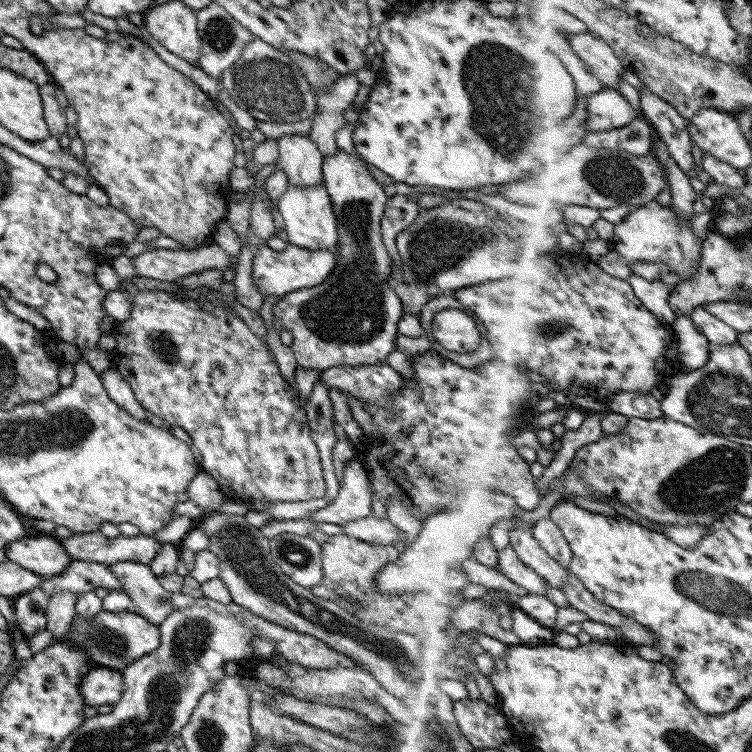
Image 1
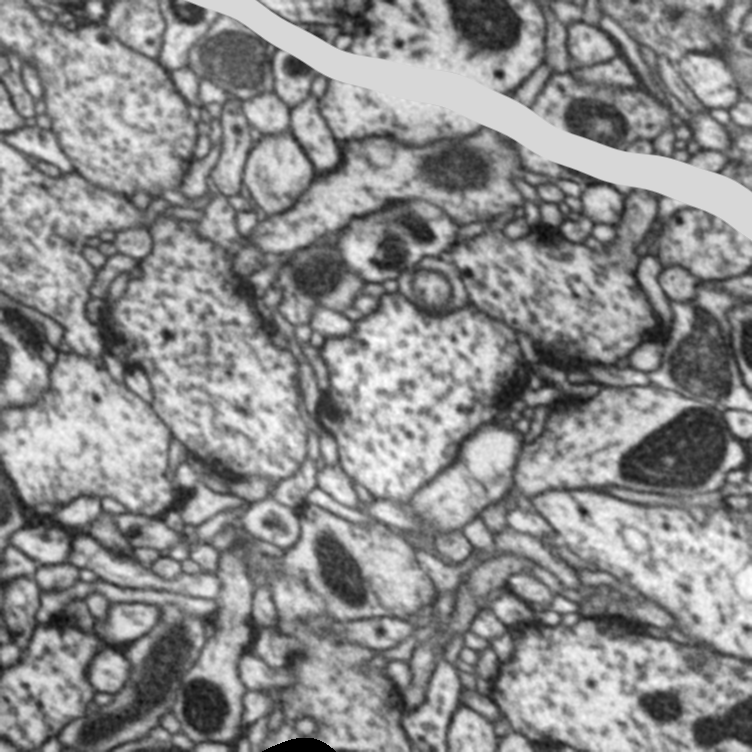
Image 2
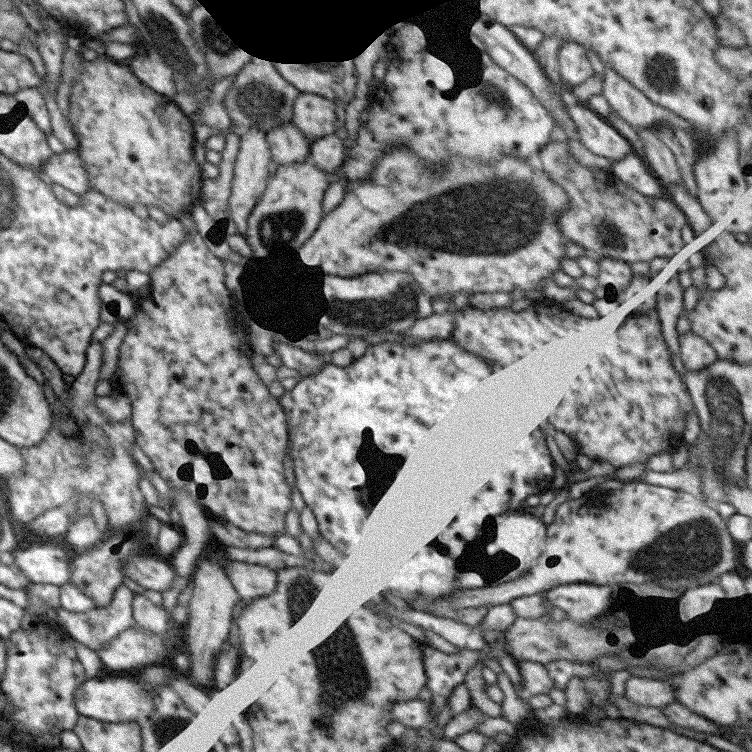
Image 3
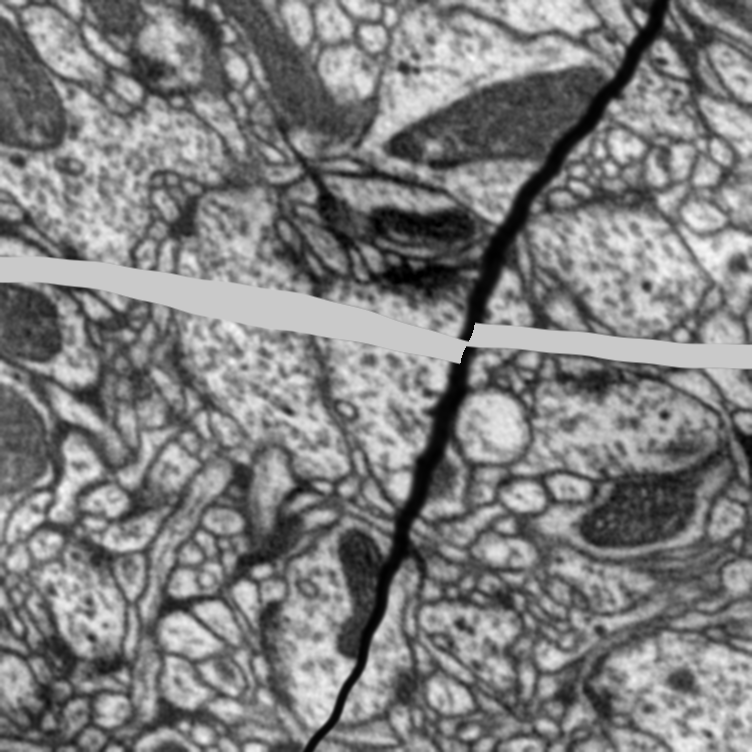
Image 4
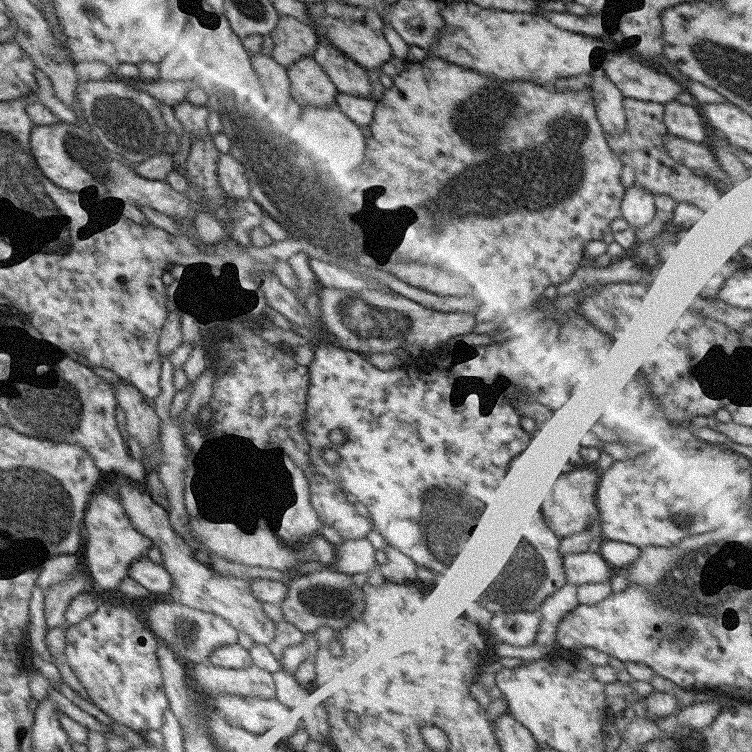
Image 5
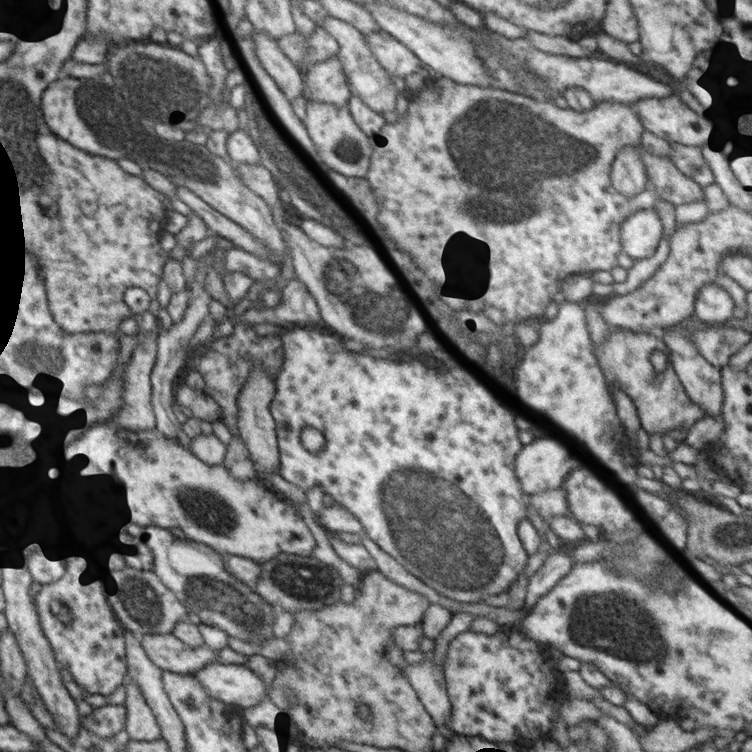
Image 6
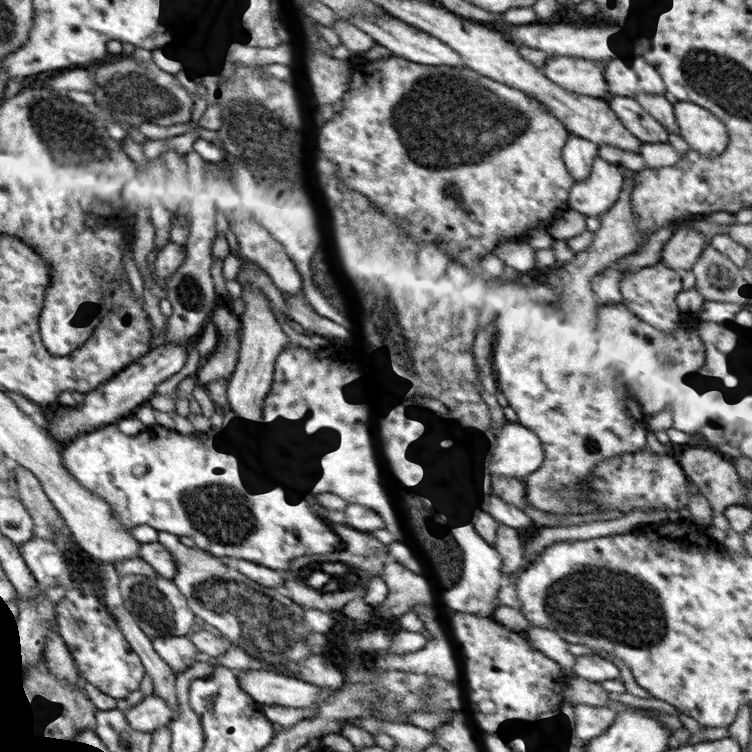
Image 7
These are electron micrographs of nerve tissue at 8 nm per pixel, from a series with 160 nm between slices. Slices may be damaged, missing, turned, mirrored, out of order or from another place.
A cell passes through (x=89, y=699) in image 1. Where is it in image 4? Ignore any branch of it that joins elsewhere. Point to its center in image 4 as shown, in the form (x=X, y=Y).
(x=179, y=633)

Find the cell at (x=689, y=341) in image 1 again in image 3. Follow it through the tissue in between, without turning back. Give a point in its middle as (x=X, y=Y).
(x=670, y=293)

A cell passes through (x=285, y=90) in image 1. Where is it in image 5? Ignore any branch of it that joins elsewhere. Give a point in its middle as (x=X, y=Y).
(x=293, y=40)

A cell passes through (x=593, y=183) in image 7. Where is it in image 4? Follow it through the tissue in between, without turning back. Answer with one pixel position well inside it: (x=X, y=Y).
(x=626, y=149)

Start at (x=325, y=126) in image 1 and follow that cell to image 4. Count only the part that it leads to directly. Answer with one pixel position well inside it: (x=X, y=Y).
(x=364, y=7)

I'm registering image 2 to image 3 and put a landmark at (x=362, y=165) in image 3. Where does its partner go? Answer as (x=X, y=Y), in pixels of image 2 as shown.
(x=346, y=112)

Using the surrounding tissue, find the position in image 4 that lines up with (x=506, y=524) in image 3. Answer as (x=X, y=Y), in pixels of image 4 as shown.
(x=486, y=402)

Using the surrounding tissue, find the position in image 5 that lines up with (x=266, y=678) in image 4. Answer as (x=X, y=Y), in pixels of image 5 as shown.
(x=318, y=751)

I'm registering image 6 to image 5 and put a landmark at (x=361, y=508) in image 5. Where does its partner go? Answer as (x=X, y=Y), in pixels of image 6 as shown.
(x=341, y=497)

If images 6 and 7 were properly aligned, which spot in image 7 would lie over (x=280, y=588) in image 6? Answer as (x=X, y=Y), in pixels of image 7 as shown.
(x=289, y=585)

